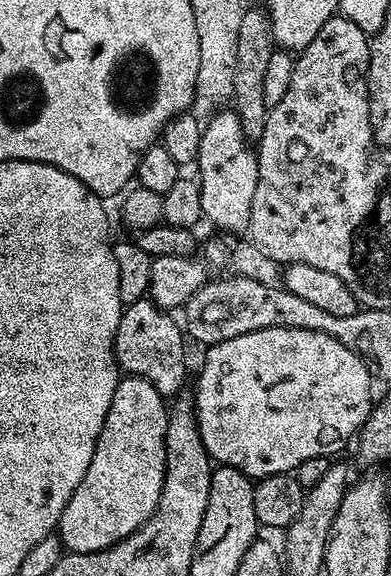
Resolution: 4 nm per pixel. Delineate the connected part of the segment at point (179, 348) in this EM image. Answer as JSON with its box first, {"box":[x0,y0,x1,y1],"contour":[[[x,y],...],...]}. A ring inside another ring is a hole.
{"box":[114,298,186,398],"contour":[[[149,298],[132,302],[122,309],[120,326],[116,326],[114,339],[114,356],[118,359],[119,369],[127,376],[139,376],[152,382],[152,386],[156,386],[156,390],[164,398],[177,397],[181,393],[178,391],[186,384],[186,348],[182,345],[184,332],[179,321],[177,324],[170,316],[173,315],[167,309],[156,307],[153,300]]]}

